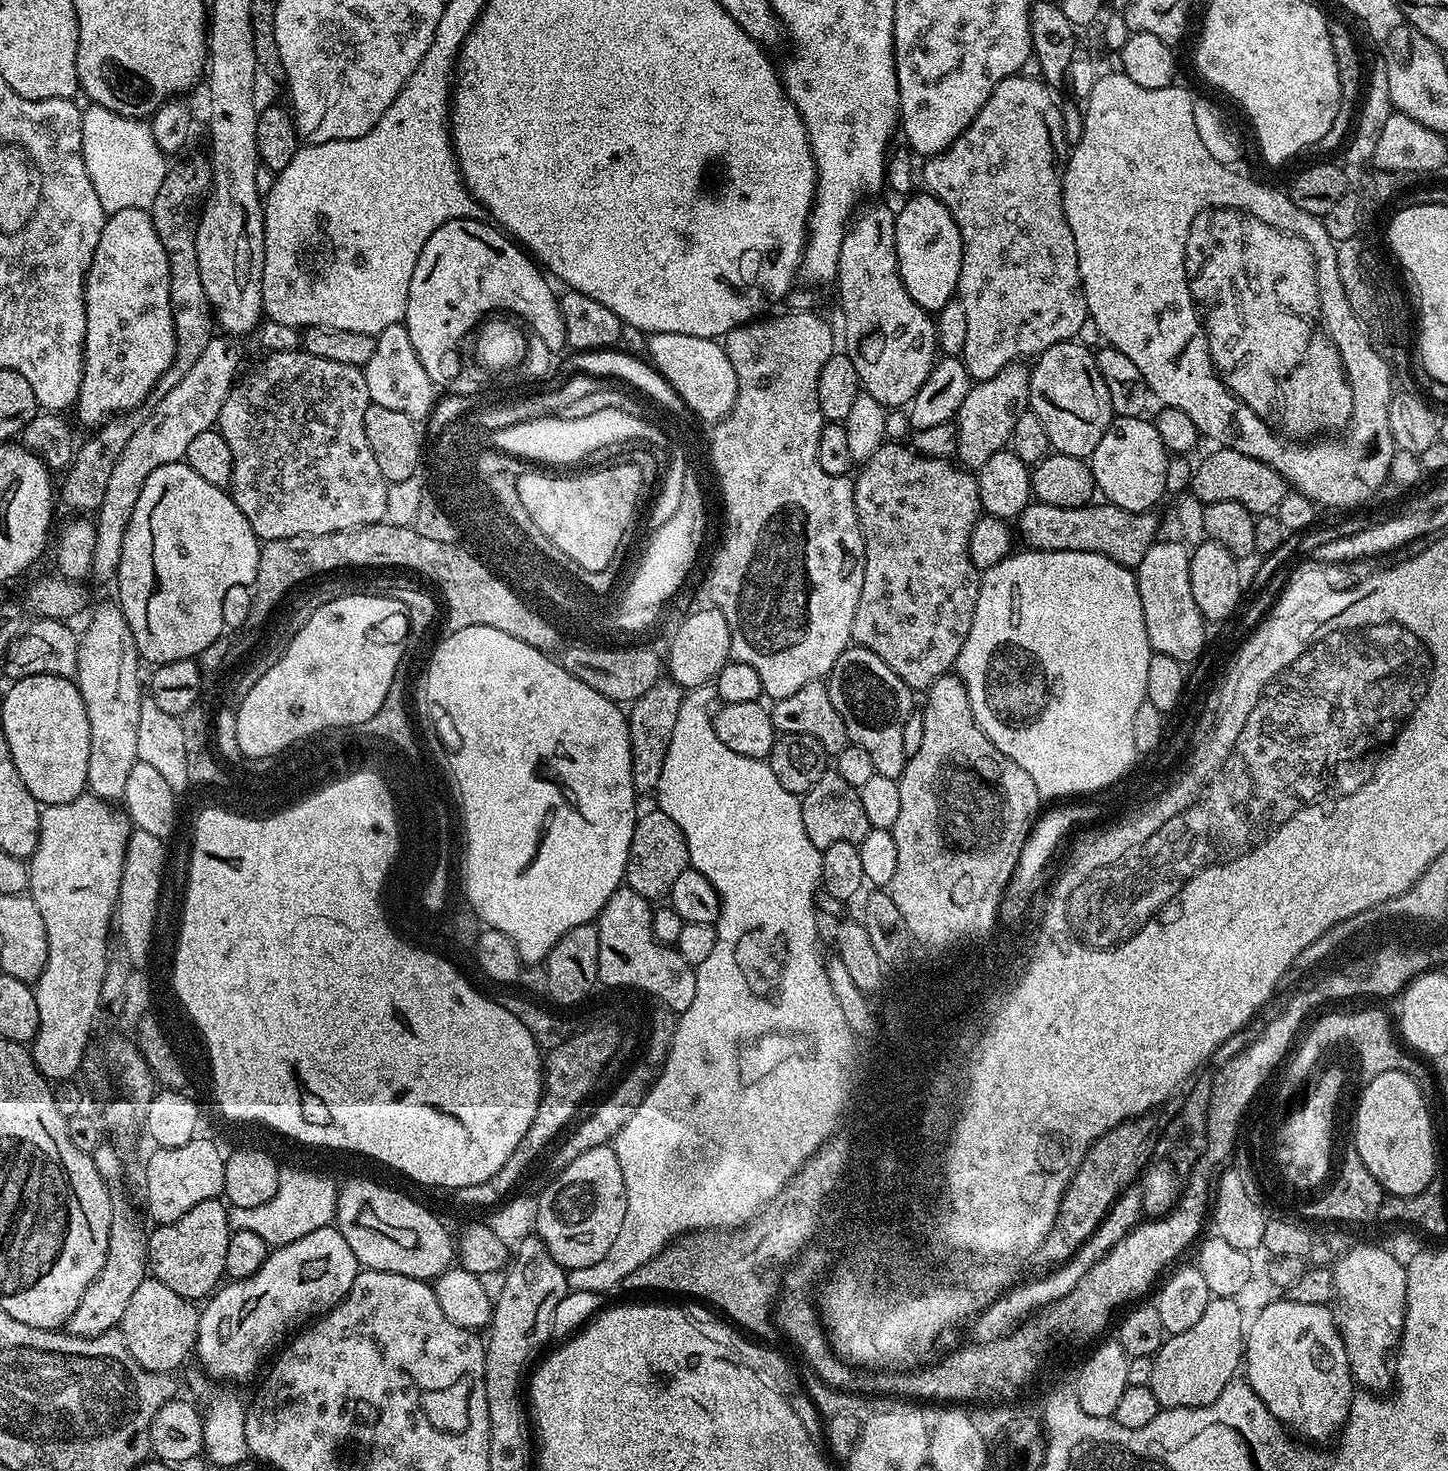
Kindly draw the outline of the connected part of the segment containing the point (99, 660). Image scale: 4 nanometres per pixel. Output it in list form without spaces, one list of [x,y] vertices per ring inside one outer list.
[[[112,602],[112,604],[100,604],[96,609],[91,609],[92,617],[88,620],[88,629],[78,636],[78,643],[76,646],[76,657],[78,658],[78,666],[76,667],[76,675],[74,683],[76,688],[82,694],[82,702],[86,706],[86,718],[90,722],[90,762],[88,763],[88,787],[87,791],[98,797],[99,800],[106,800],[109,802],[119,801],[126,790],[126,778],[130,775],[130,770],[135,766],[138,759],[138,718],[142,715],[142,702],[146,699],[145,693],[142,691],[142,680],[140,684],[140,664],[142,665],[142,657],[136,648],[134,642],[134,634],[130,630],[130,622],[126,622],[124,611],[120,609],[119,603]]]

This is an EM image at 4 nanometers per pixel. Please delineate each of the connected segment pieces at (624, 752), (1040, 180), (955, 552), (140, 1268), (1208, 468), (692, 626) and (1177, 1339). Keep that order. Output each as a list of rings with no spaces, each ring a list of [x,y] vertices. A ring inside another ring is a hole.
[[[466,626],[457,632],[449,631],[449,644],[437,653],[437,660],[427,674],[430,683],[424,687],[424,695],[429,705],[437,704],[448,715],[451,731],[464,736],[464,748],[456,756],[456,772],[460,776],[462,802],[468,807],[466,830],[468,852],[466,879],[469,897],[474,910],[487,927],[502,930],[518,950],[525,965],[547,961],[550,950],[574,926],[593,923],[599,917],[604,903],[621,887],[624,867],[628,861],[628,847],[638,819],[636,799],[638,793],[631,778],[631,742],[628,733],[628,716],[615,700],[607,700],[598,690],[590,690],[586,682],[572,676],[551,655],[540,652],[534,646],[494,630],[494,626]]]
[[[1017,74],[998,82],[998,86],[994,86],[994,94],[990,94],[986,106],[978,110],[974,122],[970,122],[964,133],[945,152],[927,157],[923,161],[924,168],[922,164],[922,184],[928,187],[925,189],[931,195],[944,203],[946,210],[950,210],[962,238],[964,253],[956,290],[962,307],[966,310],[966,346],[962,359],[973,381],[994,378],[994,374],[998,374],[998,370],[1002,370],[1006,365],[1028,358],[1024,356],[1035,358],[1050,346],[1060,344],[1064,340],[1076,340],[1084,328],[1084,323],[1087,325],[1090,320],[1078,270],[1078,250],[1064,213],[1064,165],[1070,155],[1070,146],[1064,140],[1064,112],[1052,97],[1053,89],[1045,84],[1043,79],[1035,79],[1031,80],[1028,74]]]
[[[884,443],[878,450],[874,450],[874,454],[870,454],[868,460],[859,465],[860,473],[858,473],[858,468],[854,476],[852,486],[854,506],[858,514],[860,533],[864,539],[864,577],[862,578],[862,594],[858,594],[858,610],[854,610],[852,639],[859,647],[874,650],[874,654],[878,654],[878,658],[882,658],[882,662],[886,662],[886,666],[890,666],[890,670],[894,670],[894,674],[898,674],[898,678],[902,678],[902,682],[906,682],[908,688],[927,690],[931,688],[935,680],[953,671],[962,646],[966,642],[966,634],[970,634],[970,622],[974,622],[974,606],[978,606],[978,590],[982,572],[970,558],[970,534],[976,523],[980,521],[982,509],[978,482],[969,469],[957,466],[951,459],[939,460],[921,456],[915,448],[907,443],[904,444]]]
[[[113,1191],[111,1195],[112,1213],[110,1214],[110,1238],[106,1250],[106,1262],[102,1262],[102,1270],[98,1270],[94,1282],[90,1282],[86,1294],[82,1294],[82,1302],[78,1302],[78,1310],[74,1310],[74,1314],[70,1314],[66,1328],[74,1336],[101,1336],[103,1332],[113,1331],[119,1325],[122,1314],[126,1312],[126,1302],[130,1302],[134,1290],[138,1290],[138,1286],[150,1272],[148,1267],[149,1233],[146,1228],[144,1232],[139,1218],[136,1217],[135,1210],[132,1209],[131,1202],[120,1192]]]
[[[1223,446],[1215,449],[1199,465],[1195,465],[1190,492],[1199,498],[1203,504],[1213,504],[1214,502],[1238,502],[1246,506],[1246,510],[1253,516],[1267,516],[1275,513],[1278,502],[1290,491],[1290,486],[1266,462],[1250,458],[1233,448]]]
[[[705,606],[705,608],[698,609],[697,612],[690,613],[677,626],[676,633],[672,636],[672,645],[668,648],[668,660],[666,656],[666,672],[670,679],[684,690],[701,688],[704,684],[711,684],[715,681],[716,676],[722,670],[722,666],[728,664],[731,655],[730,626],[726,622],[726,618],[718,609]]]
[[[1213,1296],[1202,1318],[1190,1330],[1165,1339],[1152,1361],[1151,1390],[1161,1409],[1200,1408],[1209,1404],[1224,1387],[1237,1379],[1244,1358],[1246,1320],[1231,1296]]]

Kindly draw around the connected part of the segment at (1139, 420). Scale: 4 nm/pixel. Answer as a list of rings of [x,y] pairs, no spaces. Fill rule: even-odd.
[[[1116,416],[1112,425],[1106,430],[1106,434],[1102,434],[1102,442],[1094,446],[1090,463],[1099,495],[1107,503],[1118,506],[1122,510],[1147,512],[1155,509],[1157,507],[1155,504],[1166,496],[1166,466],[1169,459],[1170,453],[1164,447],[1162,438],[1158,438],[1158,430],[1151,419],[1144,416]]]

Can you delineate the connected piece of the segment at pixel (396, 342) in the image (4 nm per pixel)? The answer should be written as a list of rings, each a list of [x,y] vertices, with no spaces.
[[[403,323],[386,326],[386,330],[380,332],[376,337],[374,354],[370,362],[364,364],[363,370],[371,403],[398,410],[417,422],[428,420],[438,400],[438,388],[432,383],[430,374],[426,374],[422,362],[418,362],[418,350],[414,350],[414,342],[410,342],[410,334]]]

